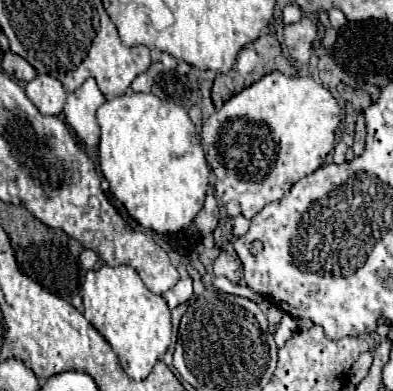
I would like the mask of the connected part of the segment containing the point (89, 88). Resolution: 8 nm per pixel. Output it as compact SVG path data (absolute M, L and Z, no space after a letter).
M87 78L81 88L67 96L67 104L63 110L65 118L77 134L77 138L81 140L81 144L87 148L99 144L99 124L95 120L95 112L103 102L105 96L101 94L93 78Z

